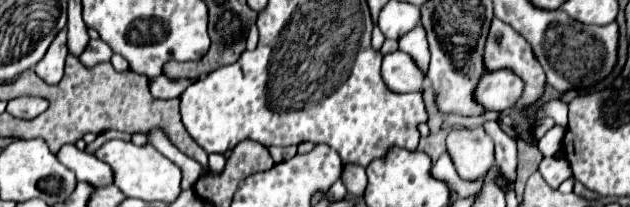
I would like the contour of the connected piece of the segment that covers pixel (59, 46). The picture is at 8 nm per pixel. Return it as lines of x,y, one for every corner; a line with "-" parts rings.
61,30
53,44
49,46
47,54
35,64
35,74
43,78
47,84
57,84
63,78
63,66
65,66
65,56
67,56
67,36
65,30

